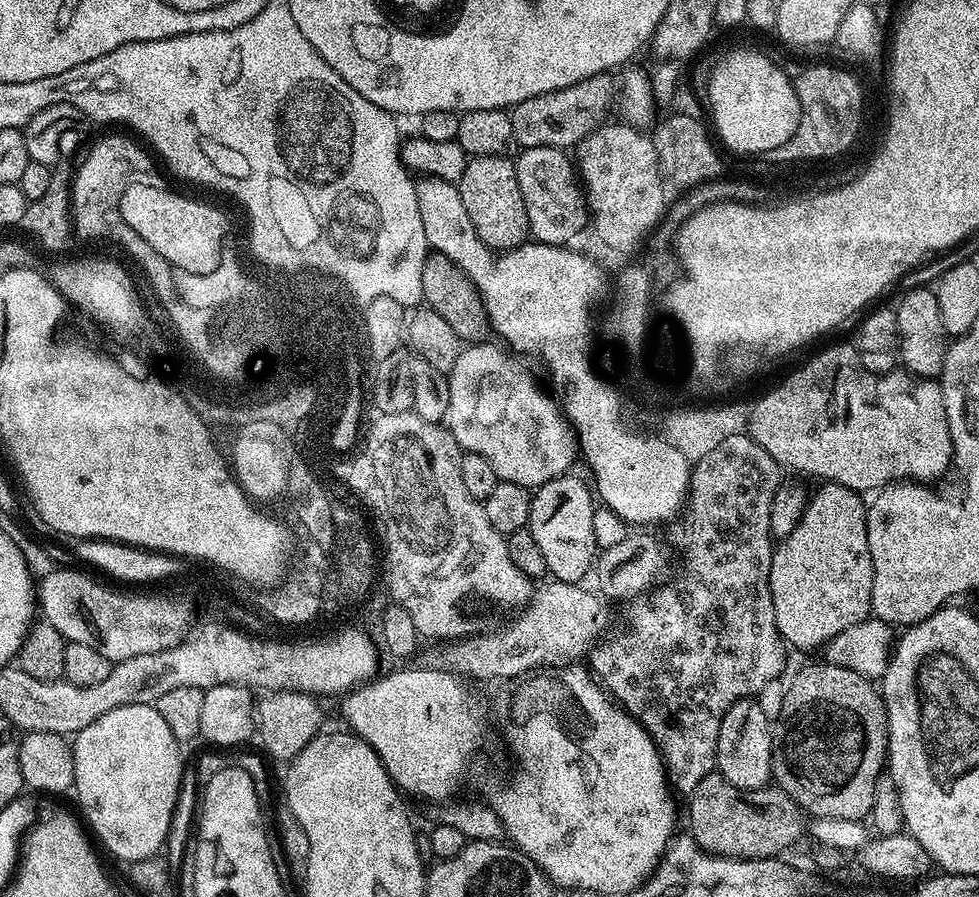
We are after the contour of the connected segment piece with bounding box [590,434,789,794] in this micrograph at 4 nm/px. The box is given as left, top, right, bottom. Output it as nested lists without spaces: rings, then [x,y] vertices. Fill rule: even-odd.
[[[747,434],[728,435],[726,442],[721,443],[710,454],[696,462],[686,501],[686,512],[689,512],[688,521],[685,522],[684,529],[680,532],[680,548],[684,551],[684,573],[673,584],[661,583],[645,592],[644,595],[627,601],[628,629],[621,636],[614,637],[613,640],[605,639],[597,643],[590,652],[591,671],[604,685],[605,692],[652,735],[652,740],[660,749],[660,755],[664,757],[669,785],[677,793],[691,794],[694,786],[698,786],[698,782],[702,782],[702,778],[706,778],[706,774],[710,774],[715,769],[718,730],[722,726],[722,718],[726,718],[726,710],[730,710],[730,706],[734,706],[734,702],[739,700],[759,697],[761,695],[759,692],[767,684],[774,683],[783,674],[784,663],[788,660],[789,649],[776,625],[774,602],[770,594],[770,570],[774,551],[774,537],[770,530],[770,506],[774,502],[777,488],[782,483],[780,475],[782,475],[782,469],[779,462],[770,458],[770,454],[766,454],[766,450],[762,450],[762,446],[758,446],[758,442],[754,442]]]

